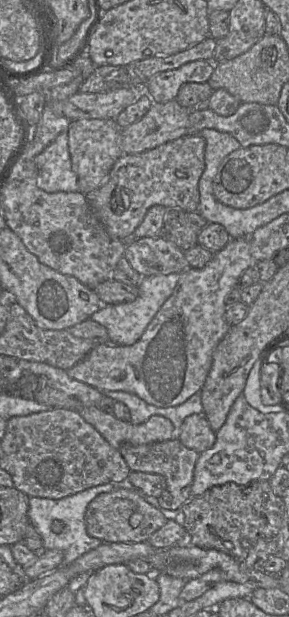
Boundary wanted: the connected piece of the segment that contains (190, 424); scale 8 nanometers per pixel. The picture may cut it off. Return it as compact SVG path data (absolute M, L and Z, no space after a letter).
M192 414L184 419L178 440L185 447L201 454L215 443L215 431L203 414Z

